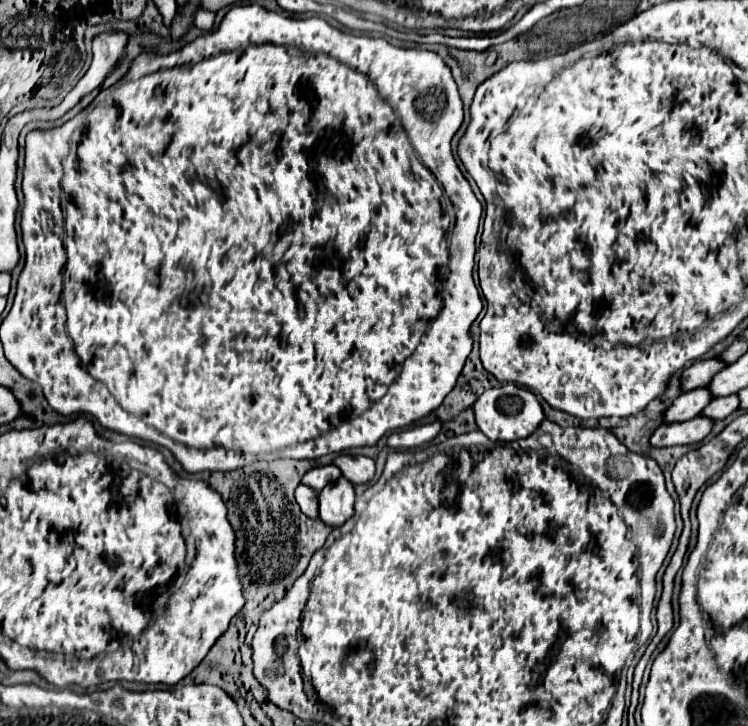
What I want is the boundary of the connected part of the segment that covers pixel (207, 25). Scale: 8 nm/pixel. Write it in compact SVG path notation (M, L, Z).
M199 9L195 13L195 21L197 21L197 27L201 31L211 31L213 29L213 23L215 23L215 13L205 11L205 9Z

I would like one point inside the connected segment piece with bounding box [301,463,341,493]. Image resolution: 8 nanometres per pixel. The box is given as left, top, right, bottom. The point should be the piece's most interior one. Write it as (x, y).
(317, 478)

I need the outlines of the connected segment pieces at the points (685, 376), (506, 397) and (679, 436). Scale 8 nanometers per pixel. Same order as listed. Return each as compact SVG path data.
M709 359L709 361L695 361L691 367L687 367L681 373L681 391L693 391L699 387L707 387L707 383L713 379L717 371L725 367L723 361L719 359Z
M511 383L487 389L483 395L479 395L479 399L473 403L473 413L475 413L477 429L491 441L501 441L501 443L529 437L539 427L539 423L545 419L543 409L539 401L535 399L535 395L529 389L511 385Z
M695 417L691 421L683 423L671 423L671 425L661 425L653 431L649 443L651 447L675 447L675 445L695 445L701 443L713 427L711 419L705 417Z

